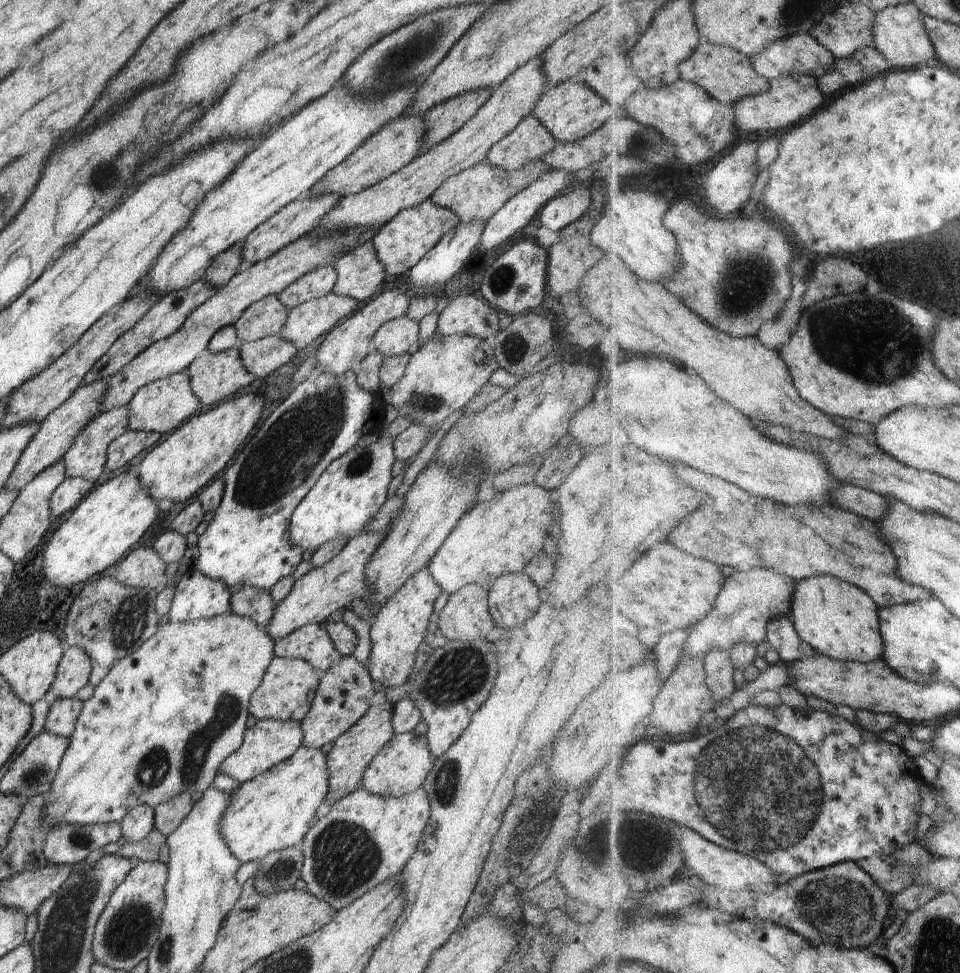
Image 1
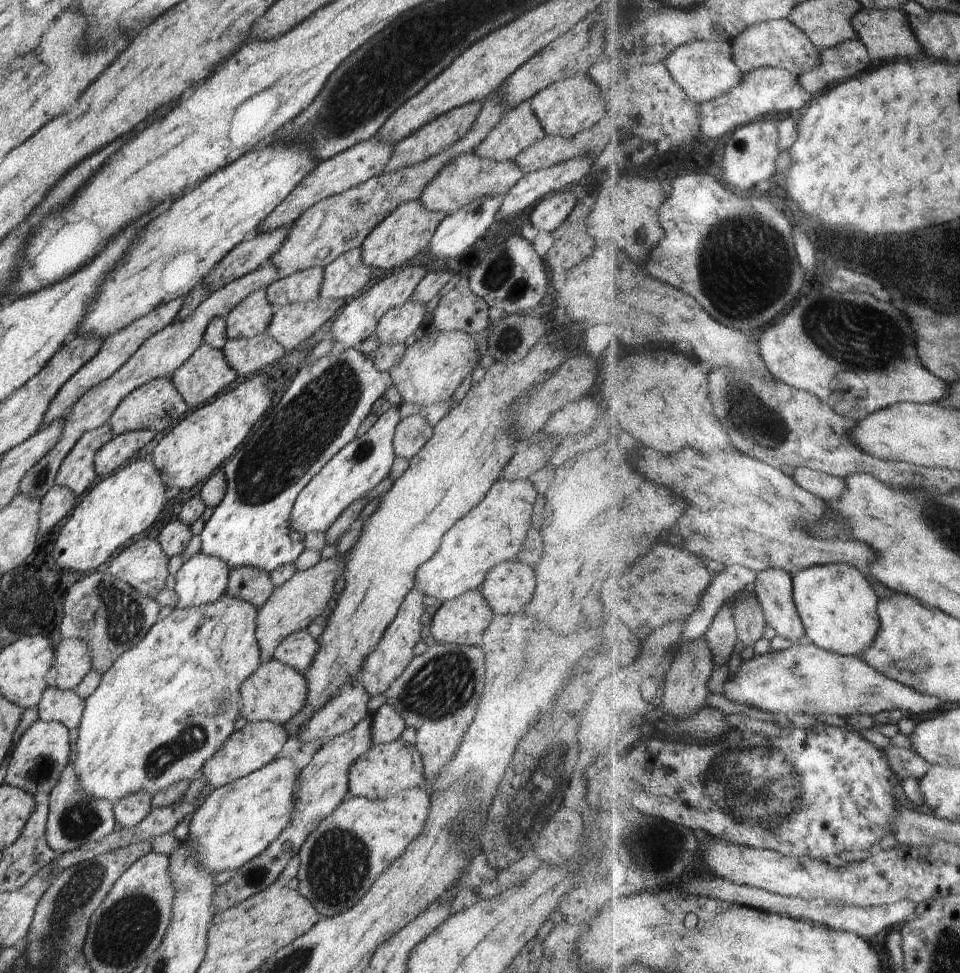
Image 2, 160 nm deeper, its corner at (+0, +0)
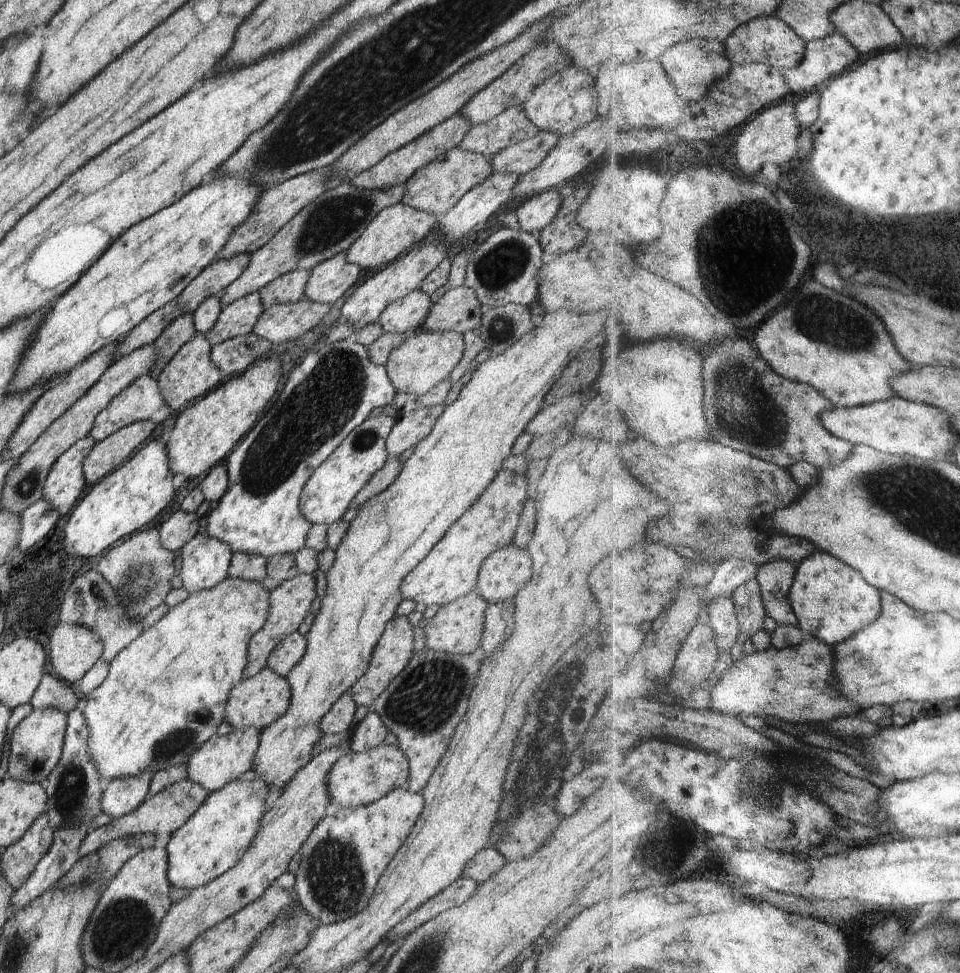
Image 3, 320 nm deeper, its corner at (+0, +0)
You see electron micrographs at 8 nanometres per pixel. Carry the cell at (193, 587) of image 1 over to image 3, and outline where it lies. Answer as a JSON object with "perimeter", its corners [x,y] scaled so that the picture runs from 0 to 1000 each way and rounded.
{"perimeter":[[[217,547],[206,548],[191,561],[185,578],[185,592],[190,595],[191,603],[200,610],[230,599],[239,592],[242,568],[243,565],[235,557],[224,554]]]}

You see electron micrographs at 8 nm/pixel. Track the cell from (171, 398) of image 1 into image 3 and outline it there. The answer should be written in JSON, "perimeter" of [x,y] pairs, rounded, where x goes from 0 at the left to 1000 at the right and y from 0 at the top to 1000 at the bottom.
{"perimeter":[[[148,385],[140,391],[138,395],[134,395],[128,402],[117,408],[113,417],[100,428],[97,439],[94,441],[92,447],[97,449],[100,454],[104,454],[135,435],[153,432],[159,434],[161,437],[167,436],[179,423],[181,422],[172,414],[171,408],[168,406],[164,390],[156,385]]]}

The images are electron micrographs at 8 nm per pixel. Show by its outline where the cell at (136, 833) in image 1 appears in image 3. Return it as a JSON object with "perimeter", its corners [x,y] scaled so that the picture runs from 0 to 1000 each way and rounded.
{"perimeter":[[[148,792],[140,798],[111,803],[105,814],[107,835],[121,841],[142,832],[154,819],[157,797],[154,792]]]}

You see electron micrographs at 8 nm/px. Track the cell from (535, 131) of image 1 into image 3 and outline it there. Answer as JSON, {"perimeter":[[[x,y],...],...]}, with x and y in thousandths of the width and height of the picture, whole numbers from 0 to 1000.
{"perimeter":[[[545,109],[531,110],[513,123],[492,129],[477,151],[510,162],[525,152],[558,140],[561,135],[548,119]]]}

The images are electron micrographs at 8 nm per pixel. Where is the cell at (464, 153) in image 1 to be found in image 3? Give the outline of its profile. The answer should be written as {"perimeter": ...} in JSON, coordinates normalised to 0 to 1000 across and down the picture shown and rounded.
{"perimeter":[[[363,185],[354,186],[344,195],[338,196],[329,206],[322,208],[304,226],[259,263],[251,283],[231,297],[228,309],[235,314],[283,290],[296,281],[315,276],[324,279],[331,270],[352,260],[360,260],[367,250],[381,236],[385,227],[400,214],[417,208],[422,197],[420,190],[401,196],[377,195]]]}

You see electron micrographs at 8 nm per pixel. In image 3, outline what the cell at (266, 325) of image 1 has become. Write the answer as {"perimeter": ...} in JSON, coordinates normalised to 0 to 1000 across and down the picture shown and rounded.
{"perimeter":[[[260,301],[232,316],[215,349],[220,357],[248,344],[264,341],[267,329],[275,319],[269,301]]]}

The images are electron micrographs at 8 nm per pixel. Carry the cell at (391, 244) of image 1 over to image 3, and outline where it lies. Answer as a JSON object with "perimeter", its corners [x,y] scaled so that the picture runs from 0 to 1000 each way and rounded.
{"perimeter":[[[417,208],[397,216],[381,233],[381,236],[367,250],[361,257],[359,266],[368,272],[373,272],[379,277],[392,277],[402,273],[415,263],[422,260],[429,252],[438,250],[446,238],[450,236],[456,224],[447,218],[442,218],[427,211]]]}

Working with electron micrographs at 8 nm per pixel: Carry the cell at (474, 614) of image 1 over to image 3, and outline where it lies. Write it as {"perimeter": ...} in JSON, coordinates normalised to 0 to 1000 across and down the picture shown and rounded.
{"perimeter":[[[496,604],[476,615],[473,619],[459,622],[442,645],[443,666],[452,670],[460,669],[468,673],[490,673],[501,661],[505,627],[508,622],[508,618],[500,613]]]}

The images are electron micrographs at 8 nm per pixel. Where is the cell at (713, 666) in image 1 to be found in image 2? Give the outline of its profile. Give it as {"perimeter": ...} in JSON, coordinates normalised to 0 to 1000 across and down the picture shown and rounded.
{"perimeter":[[[761,621],[754,622],[734,655],[740,659],[746,687],[758,682],[765,674],[770,658],[766,626]]]}

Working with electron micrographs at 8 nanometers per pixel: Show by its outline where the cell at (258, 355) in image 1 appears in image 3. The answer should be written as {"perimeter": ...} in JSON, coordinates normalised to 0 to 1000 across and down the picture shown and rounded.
{"perimeter":[[[264,341],[248,344],[223,355],[219,359],[221,374],[230,380],[233,388],[250,385],[269,369],[275,368],[284,354]]]}

